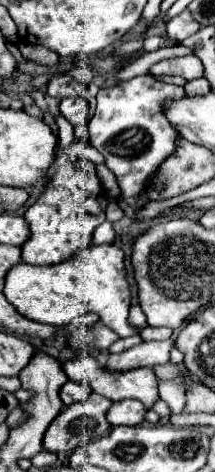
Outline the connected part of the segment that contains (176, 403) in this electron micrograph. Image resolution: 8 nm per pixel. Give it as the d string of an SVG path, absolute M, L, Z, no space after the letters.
M159 381L159 397L171 407L173 413L183 413L185 409L185 393L173 381Z

